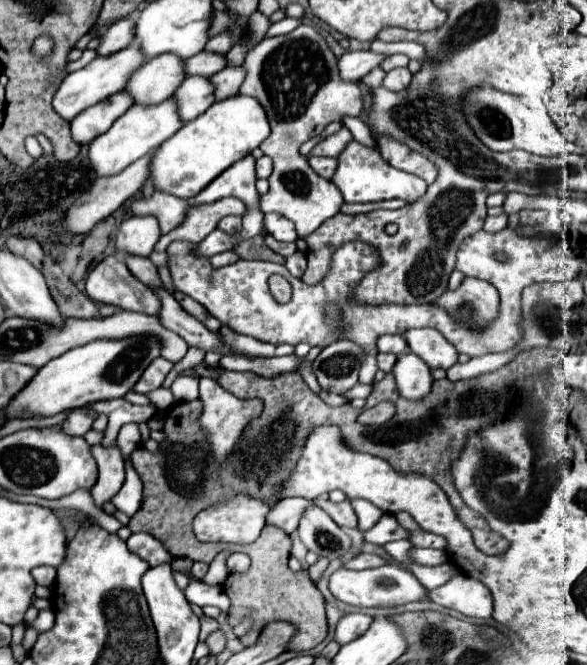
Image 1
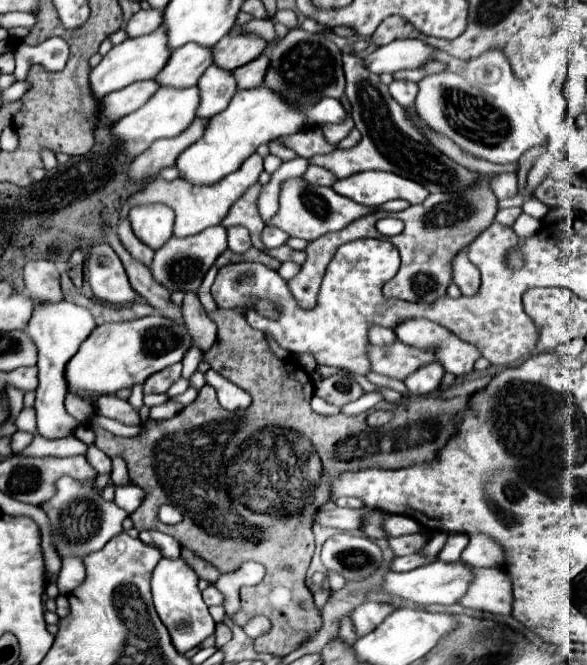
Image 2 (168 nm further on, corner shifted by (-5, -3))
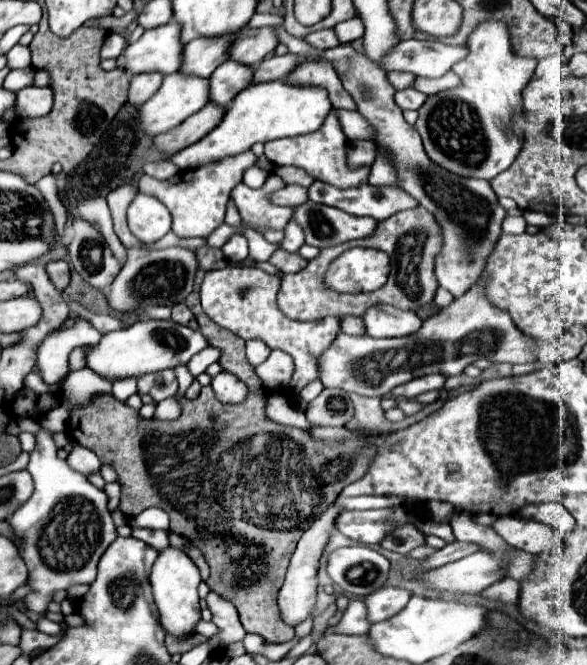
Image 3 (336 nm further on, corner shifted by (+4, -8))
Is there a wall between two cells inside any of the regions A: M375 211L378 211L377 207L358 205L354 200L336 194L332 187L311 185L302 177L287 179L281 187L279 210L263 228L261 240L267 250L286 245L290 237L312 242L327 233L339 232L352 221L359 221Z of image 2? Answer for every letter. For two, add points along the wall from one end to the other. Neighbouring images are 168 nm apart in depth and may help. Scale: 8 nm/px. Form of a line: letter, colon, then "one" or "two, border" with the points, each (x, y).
A: two, border (267, 225), (275, 225), (290, 236)

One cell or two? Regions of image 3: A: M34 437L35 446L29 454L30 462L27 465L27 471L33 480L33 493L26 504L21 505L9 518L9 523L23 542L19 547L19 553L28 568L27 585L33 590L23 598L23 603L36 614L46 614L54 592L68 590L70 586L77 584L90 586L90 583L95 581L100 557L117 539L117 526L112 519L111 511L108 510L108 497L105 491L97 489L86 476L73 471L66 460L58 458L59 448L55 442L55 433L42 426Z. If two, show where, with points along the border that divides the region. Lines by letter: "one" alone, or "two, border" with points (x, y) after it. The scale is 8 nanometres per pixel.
A: one

